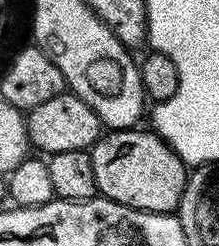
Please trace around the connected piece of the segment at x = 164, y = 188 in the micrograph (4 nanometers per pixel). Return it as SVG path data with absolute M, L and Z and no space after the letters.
M138 127L104 131L99 141L90 148L95 191L102 199L142 212L174 213L187 185L188 165L161 139L158 132L139 131Z

